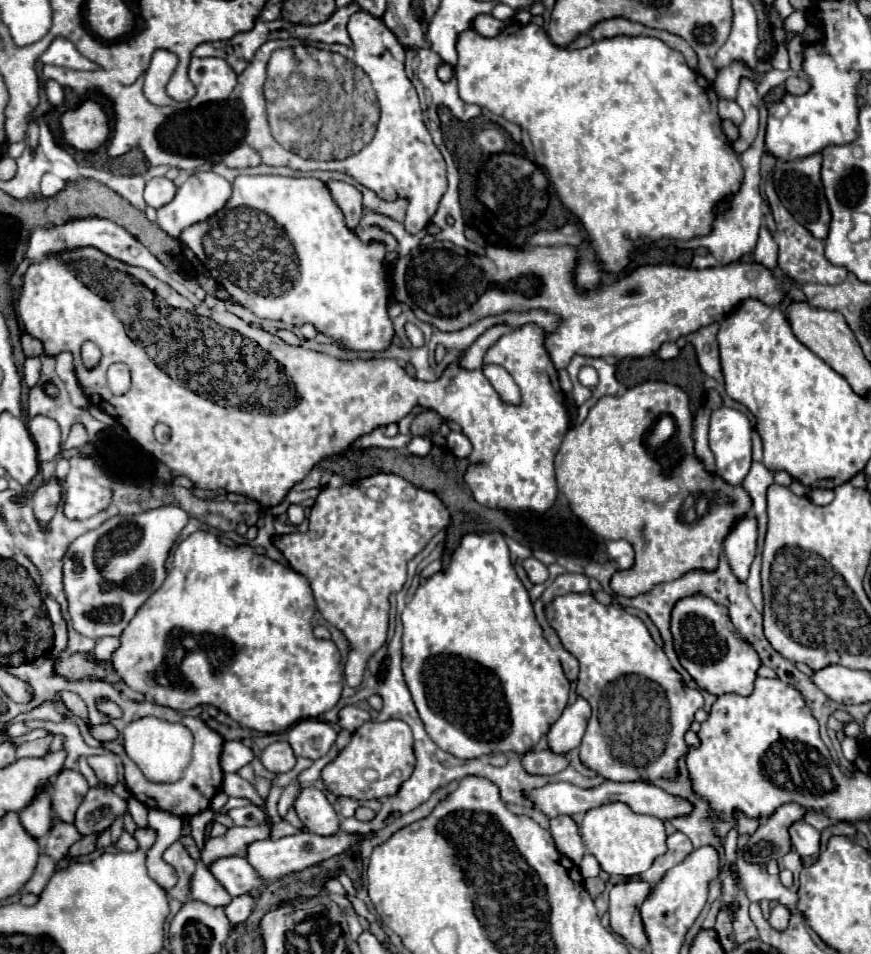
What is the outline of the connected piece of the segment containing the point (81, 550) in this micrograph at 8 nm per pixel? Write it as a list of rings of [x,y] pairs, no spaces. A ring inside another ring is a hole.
[[[160,506],[136,516],[112,516],[104,524],[86,534],[78,536],[66,550],[62,558],[62,584],[68,598],[68,614],[72,618],[72,628],[88,638],[120,636],[128,622],[134,618],[136,610],[148,600],[148,596],[160,588],[166,576],[166,560],[170,548],[178,540],[180,532],[188,524],[188,512],[182,506]]]

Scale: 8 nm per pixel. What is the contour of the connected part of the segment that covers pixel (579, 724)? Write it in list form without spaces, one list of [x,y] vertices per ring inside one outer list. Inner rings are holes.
[[[578,696],[576,702],[566,706],[562,716],[552,724],[548,732],[550,750],[556,754],[566,754],[572,748],[580,746],[588,716],[590,716],[590,704],[582,696]]]

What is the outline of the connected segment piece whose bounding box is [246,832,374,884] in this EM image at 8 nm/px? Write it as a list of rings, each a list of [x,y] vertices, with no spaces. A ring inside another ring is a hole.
[[[300,832],[300,834],[278,838],[278,840],[274,840],[274,838],[256,840],[256,842],[248,844],[248,848],[246,848],[246,860],[258,872],[258,876],[262,878],[262,882],[268,884],[268,882],[276,882],[276,880],[284,878],[286,874],[292,874],[292,872],[316,866],[316,864],[320,864],[320,862],[324,862],[328,858],[334,858],[334,856],[346,852],[348,848],[356,846],[358,840],[372,838],[372,836],[374,836],[374,832],[370,832],[366,836],[362,836],[362,834],[348,834],[348,832],[338,832],[338,834],[332,834],[332,836],[320,836],[320,834],[312,834],[312,832]]]

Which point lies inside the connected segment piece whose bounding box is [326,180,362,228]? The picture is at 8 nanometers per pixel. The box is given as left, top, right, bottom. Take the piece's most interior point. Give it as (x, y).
(349, 198)

